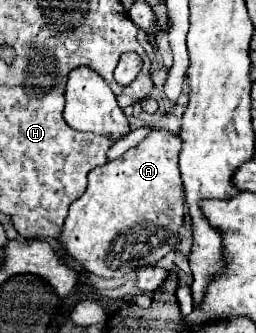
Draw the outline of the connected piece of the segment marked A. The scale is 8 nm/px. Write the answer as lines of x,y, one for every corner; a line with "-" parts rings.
150,131
142,143
128,149
122,157
108,161
88,173
88,187
80,199
70,205
64,229
56,239
62,251
78,261
82,269
96,277
126,277
136,267
158,263
178,243
178,229
184,223
182,179
178,169
180,137
170,131

